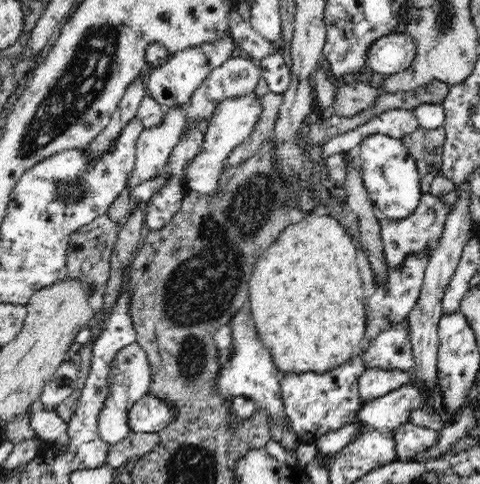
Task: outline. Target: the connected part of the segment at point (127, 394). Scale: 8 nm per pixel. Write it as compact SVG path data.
M138 342L132 343L120 351L120 356L112 364L110 394L99 414L98 427L100 428L100 436L108 444L116 444L132 434L129 412L136 402L150 394L150 386L151 367L146 351L138 345Z

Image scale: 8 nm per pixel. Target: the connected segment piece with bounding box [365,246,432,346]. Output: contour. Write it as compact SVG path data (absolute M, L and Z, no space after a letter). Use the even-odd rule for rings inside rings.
M427 246L422 248L422 250L418 250L418 252L412 252L400 266L388 268L388 276L386 276L386 282L382 286L376 285L376 291L368 298L367 304L368 314L366 314L365 332L374 332L374 334L368 334L367 346L370 346L374 338L381 332L388 330L392 325L402 323L410 314L420 296L424 273L431 254L432 248L427 248Z

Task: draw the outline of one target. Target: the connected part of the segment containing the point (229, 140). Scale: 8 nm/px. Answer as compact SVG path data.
M252 91L245 97L223 100L212 115L202 138L199 154L184 168L182 181L190 191L200 194L214 194L218 188L218 178L224 170L224 159L231 150L234 150L241 142L248 138L254 124L258 122L258 116L262 107L258 103L258 97Z

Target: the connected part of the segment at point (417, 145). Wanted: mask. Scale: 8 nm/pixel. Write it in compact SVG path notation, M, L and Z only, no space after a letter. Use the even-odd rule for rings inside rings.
M419 127L413 133L404 134L400 139L415 158L421 177L420 191L422 194L426 194L433 179L441 175L445 130L443 127L432 131Z

